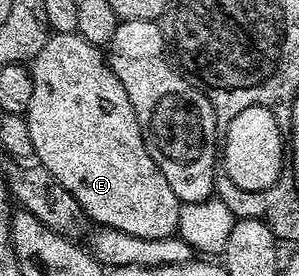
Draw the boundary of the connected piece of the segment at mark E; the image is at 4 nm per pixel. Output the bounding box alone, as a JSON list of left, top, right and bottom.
[27,33,182,239]

